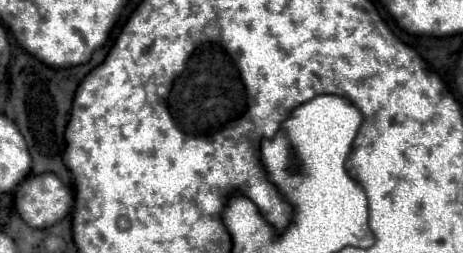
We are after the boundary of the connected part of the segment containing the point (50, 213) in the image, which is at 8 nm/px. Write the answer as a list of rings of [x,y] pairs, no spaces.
[[[54,173],[30,175],[16,189],[16,209],[20,217],[36,229],[52,227],[62,221],[74,203],[70,187]]]

